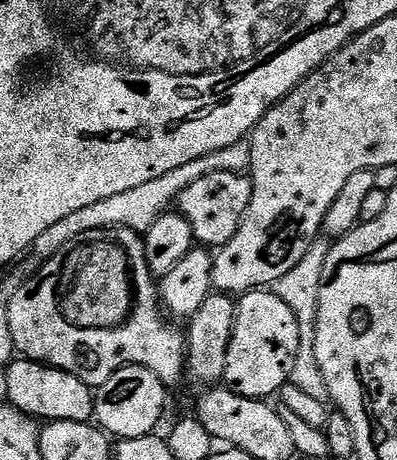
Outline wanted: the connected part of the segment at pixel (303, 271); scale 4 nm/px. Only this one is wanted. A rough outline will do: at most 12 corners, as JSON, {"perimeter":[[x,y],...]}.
{"perimeter":[[318,238],[272,285],[300,326],[290,384],[326,404],[314,349],[320,278],[330,244]]}

